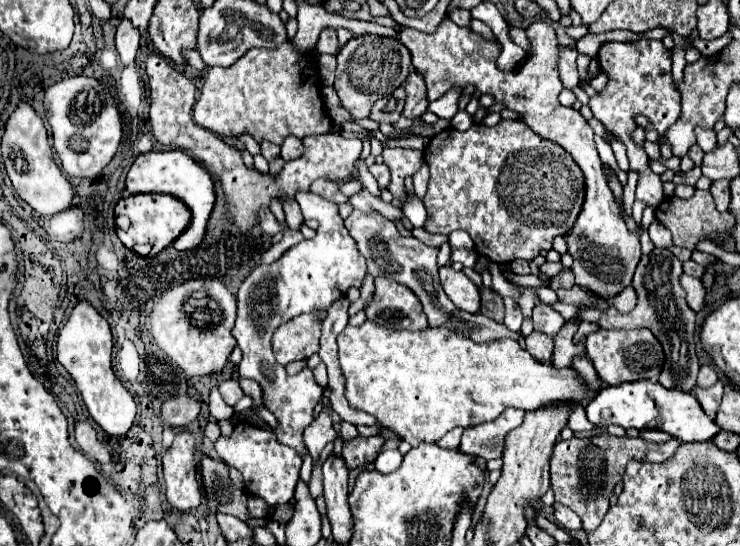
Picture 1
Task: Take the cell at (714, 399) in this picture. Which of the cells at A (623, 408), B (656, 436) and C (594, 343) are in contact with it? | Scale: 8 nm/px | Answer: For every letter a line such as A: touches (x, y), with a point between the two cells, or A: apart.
A: touches (702, 407)
B: apart
C: apart

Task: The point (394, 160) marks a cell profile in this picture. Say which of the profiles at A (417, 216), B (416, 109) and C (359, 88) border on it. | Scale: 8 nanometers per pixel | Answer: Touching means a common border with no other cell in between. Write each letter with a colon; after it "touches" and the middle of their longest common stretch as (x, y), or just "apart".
A: touches (403, 201)
B: apart
C: apart

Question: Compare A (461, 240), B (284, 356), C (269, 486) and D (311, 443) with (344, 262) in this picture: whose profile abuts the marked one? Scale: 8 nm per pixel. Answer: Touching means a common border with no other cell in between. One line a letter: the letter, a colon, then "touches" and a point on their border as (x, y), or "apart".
A: apart
B: touches (278, 327)
C: touches (286, 445)
D: touches (303, 432)

